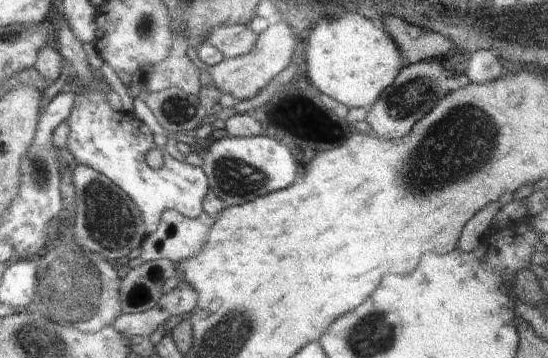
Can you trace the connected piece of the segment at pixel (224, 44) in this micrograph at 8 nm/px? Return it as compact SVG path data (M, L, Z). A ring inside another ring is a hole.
M245 24L219 25L215 27L207 41L219 49L224 55L224 59L241 57L253 49L257 41L258 34L253 32Z

